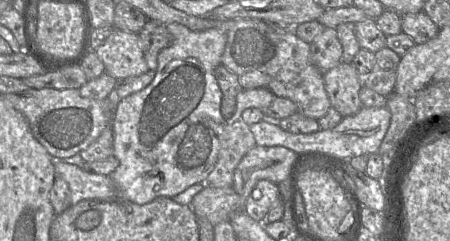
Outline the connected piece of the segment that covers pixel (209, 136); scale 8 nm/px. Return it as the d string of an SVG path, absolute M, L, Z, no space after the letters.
M169 23L165 27L173 42L159 52L154 79L141 91L123 98L117 104L112 119L113 156L118 159L119 165L109 176L119 196L139 205L157 197L172 198L201 183L215 167L220 148L219 135L225 126L241 119L247 108L266 109L276 97L266 88L242 90L237 96L235 112L224 116L221 112L222 91L214 70L222 62L226 35L214 28L192 31L179 23Z

